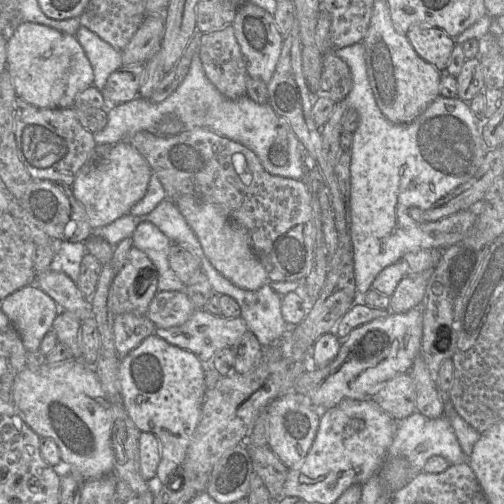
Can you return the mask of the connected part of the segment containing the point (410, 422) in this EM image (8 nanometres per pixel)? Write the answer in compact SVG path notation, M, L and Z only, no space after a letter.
M416 410L410 416L397 421L397 430L385 461L404 457L412 468L412 475L417 475L423 471L426 461L435 455L444 457L450 464L459 464L467 460L451 422L445 415L439 418L429 418Z

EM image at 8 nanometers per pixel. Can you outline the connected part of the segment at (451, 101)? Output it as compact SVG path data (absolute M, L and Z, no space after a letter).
M363 43L336 48L334 52L350 68L352 88L345 101L347 108L355 109L359 115L359 125L353 132L350 150L350 238L356 292L365 294L372 289L375 277L384 268L400 261L406 253L421 249L445 250L460 242L469 233L482 209L482 202L474 203L467 210L435 222L417 223L408 215L408 209L417 207L427 210L435 202L467 182L479 169L487 150L482 137L482 123L472 112L469 102L459 97L446 98L440 95L413 121L393 123L383 115L376 103L367 74Z

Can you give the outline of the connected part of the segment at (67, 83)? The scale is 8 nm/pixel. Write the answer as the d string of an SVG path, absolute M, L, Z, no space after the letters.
M22 21L8 38L6 69L9 72L16 95L37 108L70 108L78 93L93 85L91 64L76 36L60 32L48 26Z

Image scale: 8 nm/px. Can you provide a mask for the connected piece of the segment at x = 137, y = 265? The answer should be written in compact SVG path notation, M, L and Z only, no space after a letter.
M133 246L111 284L109 308L113 315L147 315L149 305L158 293L158 278L157 268L149 257Z

